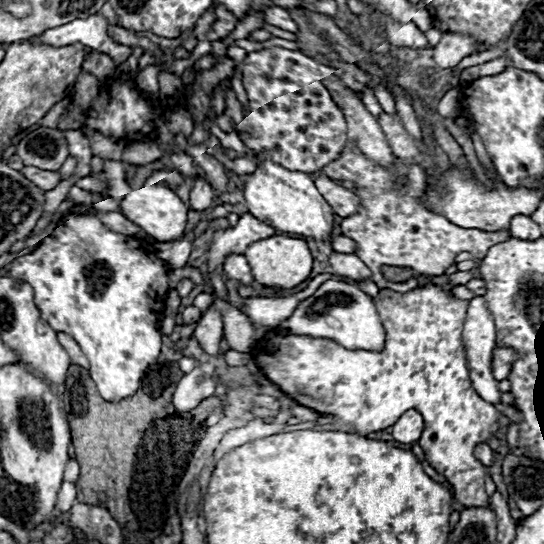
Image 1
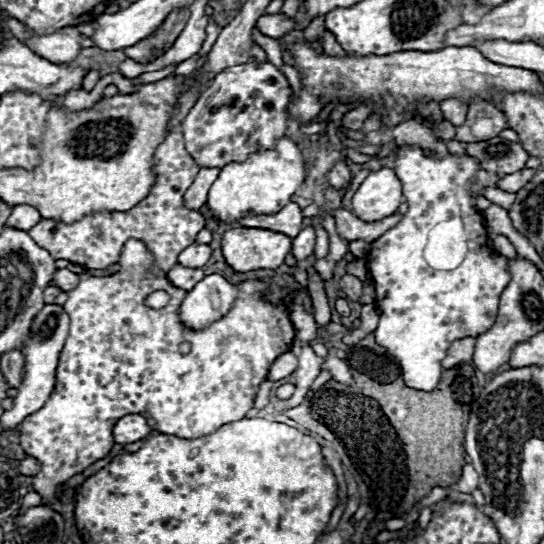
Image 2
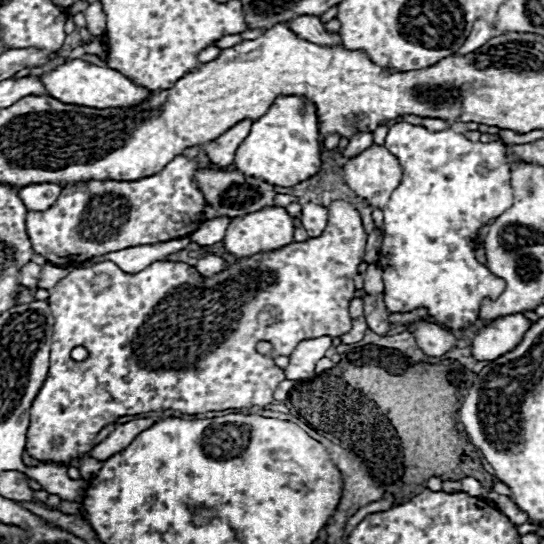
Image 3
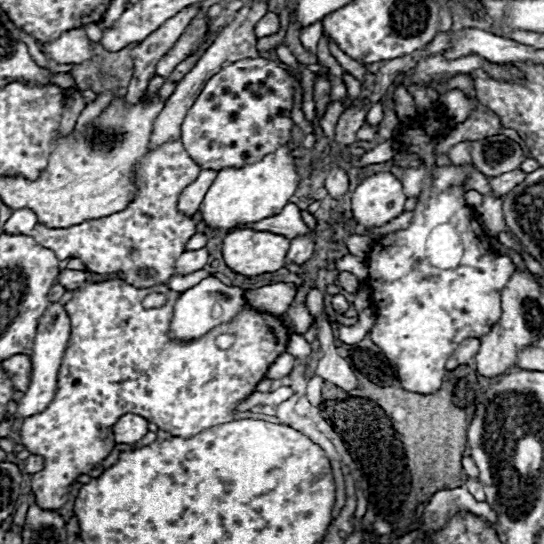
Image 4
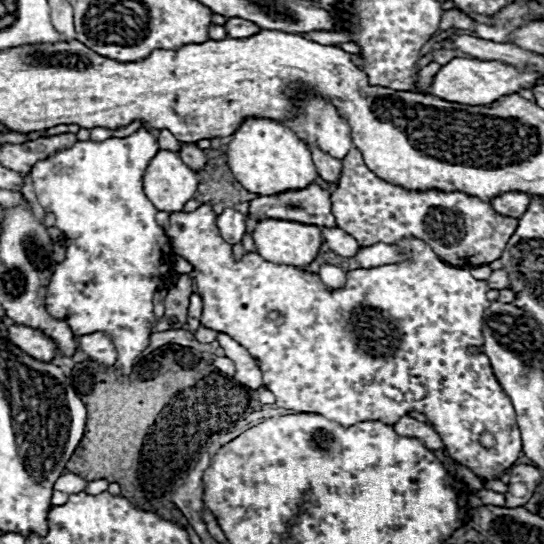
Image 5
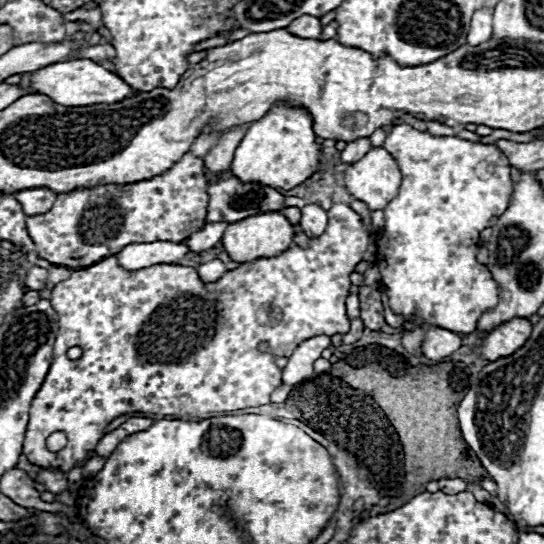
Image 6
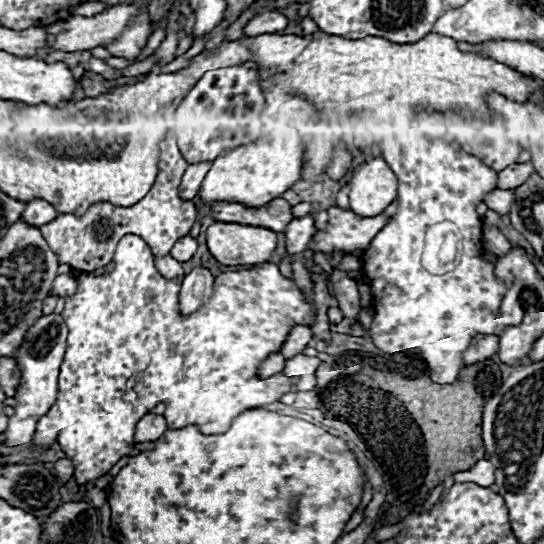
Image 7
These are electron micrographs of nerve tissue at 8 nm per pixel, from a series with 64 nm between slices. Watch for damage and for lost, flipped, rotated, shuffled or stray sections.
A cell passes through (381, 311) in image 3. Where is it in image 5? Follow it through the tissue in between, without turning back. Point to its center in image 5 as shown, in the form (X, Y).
(175, 307)

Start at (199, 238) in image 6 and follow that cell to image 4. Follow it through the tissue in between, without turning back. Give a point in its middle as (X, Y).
(191, 261)

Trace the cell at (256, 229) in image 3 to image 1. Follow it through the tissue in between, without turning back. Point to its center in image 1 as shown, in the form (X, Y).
(285, 261)

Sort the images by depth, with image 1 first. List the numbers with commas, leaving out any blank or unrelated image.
1, 4, 2, 7, 5, 6, 3

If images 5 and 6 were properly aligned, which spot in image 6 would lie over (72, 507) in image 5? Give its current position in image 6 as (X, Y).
(471, 507)

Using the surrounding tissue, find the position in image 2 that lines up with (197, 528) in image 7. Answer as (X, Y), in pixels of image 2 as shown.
(183, 530)

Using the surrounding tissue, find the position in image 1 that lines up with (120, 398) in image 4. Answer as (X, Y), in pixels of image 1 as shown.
(418, 395)

